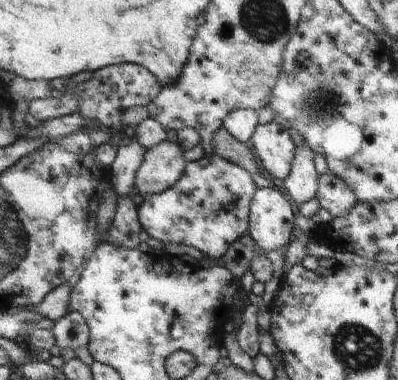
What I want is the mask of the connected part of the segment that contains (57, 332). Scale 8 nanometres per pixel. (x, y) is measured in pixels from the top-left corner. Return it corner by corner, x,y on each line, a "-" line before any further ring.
68,312
62,320
56,322
50,332
56,336
58,346
62,350
86,348
92,342
88,320
80,312

